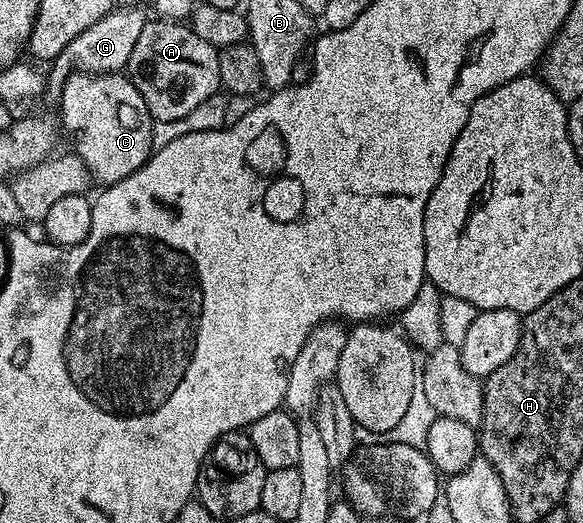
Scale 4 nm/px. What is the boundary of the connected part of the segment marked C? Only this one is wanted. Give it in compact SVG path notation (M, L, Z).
M74 71L63 84L57 107L63 115L62 131L64 128L69 135L75 136L73 152L88 167L96 185L116 184L129 178L129 174L141 170L151 156L155 125L145 106L145 98L141 98L137 86L133 86L126 75Z

